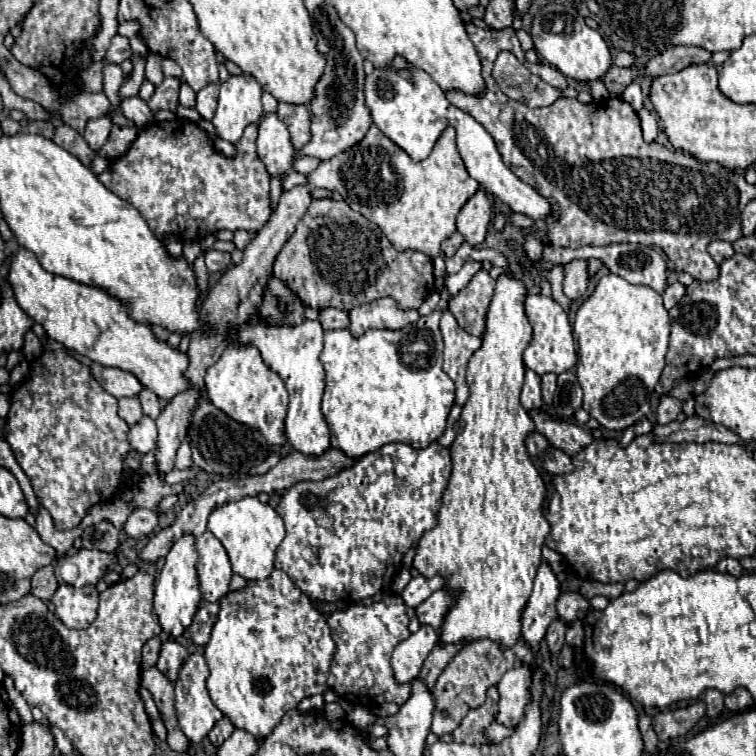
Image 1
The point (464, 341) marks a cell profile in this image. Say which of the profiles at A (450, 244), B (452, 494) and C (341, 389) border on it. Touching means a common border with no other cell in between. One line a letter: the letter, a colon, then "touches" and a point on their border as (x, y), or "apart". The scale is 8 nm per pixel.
A: apart
B: touches (466, 370)
C: touches (443, 359)

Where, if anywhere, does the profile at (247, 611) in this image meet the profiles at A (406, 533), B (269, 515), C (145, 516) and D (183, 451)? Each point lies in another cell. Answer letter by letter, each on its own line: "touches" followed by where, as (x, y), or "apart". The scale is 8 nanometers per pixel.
A: touches (294, 582)
B: touches (261, 579)
C: apart
D: apart

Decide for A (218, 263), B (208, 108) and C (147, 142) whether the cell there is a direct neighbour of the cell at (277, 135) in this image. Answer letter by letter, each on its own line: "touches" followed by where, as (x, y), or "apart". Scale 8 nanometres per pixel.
A: apart
B: apart
C: touches (258, 154)

